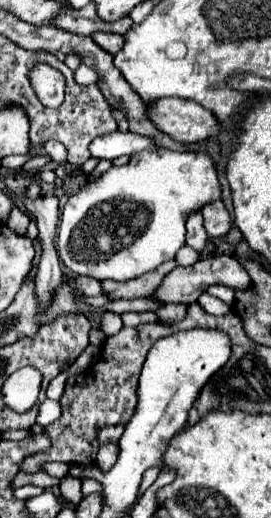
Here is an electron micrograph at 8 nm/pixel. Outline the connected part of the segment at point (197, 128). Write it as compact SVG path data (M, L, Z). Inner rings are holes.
M158 100L158 104L148 106L148 116L162 132L182 144L216 138L222 132L214 112L192 100Z

